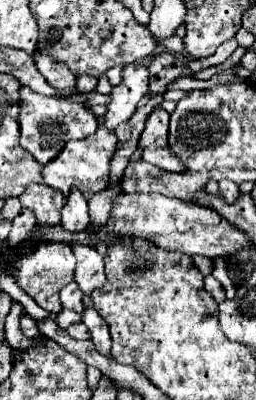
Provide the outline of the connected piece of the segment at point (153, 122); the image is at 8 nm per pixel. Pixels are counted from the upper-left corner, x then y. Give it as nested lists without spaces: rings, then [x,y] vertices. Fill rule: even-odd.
[[[156,106],[146,120],[146,126],[138,138],[138,148],[142,160],[162,170],[182,172],[184,164],[168,150],[168,112],[162,106]]]

